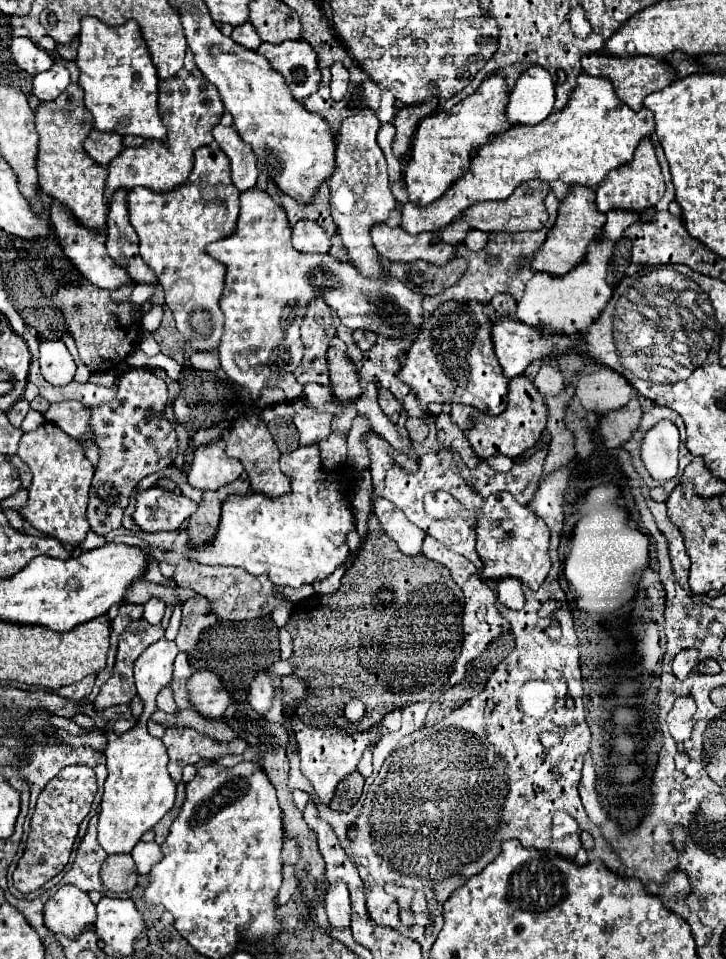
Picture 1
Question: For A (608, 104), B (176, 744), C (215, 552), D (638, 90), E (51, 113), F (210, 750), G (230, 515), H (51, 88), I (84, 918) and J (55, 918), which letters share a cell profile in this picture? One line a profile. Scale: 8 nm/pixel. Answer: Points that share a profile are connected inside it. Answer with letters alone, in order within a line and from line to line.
A
B F
C G
D
E
H
I J

